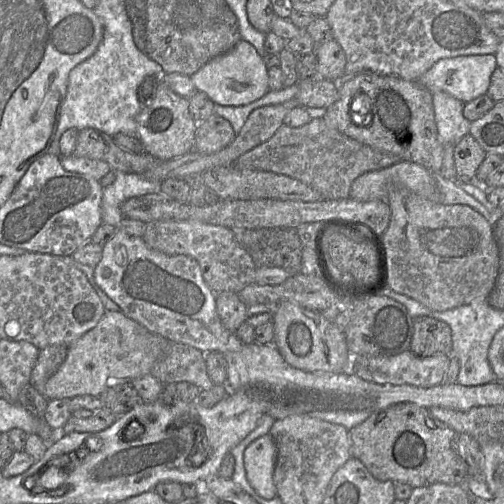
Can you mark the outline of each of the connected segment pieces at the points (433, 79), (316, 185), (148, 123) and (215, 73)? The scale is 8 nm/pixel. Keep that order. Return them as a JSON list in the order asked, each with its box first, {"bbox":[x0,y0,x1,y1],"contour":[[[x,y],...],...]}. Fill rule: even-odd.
[{"bbox":[417,54,496,104],"contour":[[[494,54],[443,58],[417,81],[431,92],[446,92],[465,104],[487,93],[496,68]]]},{"bbox":[234,118,399,200],"contour":[[[314,118],[300,127],[282,124],[270,139],[242,154],[234,164],[240,168],[287,175],[318,191],[323,200],[338,200],[350,197],[354,180],[362,174],[399,161],[395,155],[373,149],[329,127],[323,118]]]},{"bbox":[136,80,197,161],"contour":[[[160,80],[152,100],[143,105],[136,116],[137,138],[145,153],[168,161],[193,150],[197,124],[189,110],[189,99],[178,95]]]},{"bbox":[190,39,270,106],"contour":[[[243,39],[230,51],[210,60],[190,77],[196,91],[205,93],[215,104],[223,106],[247,105],[270,91],[268,68],[263,57],[252,44]]]}]

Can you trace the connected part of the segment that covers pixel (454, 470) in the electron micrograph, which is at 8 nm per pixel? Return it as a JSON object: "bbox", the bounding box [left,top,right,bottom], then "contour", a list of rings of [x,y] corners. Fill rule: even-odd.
{"bbox":[348,402,469,488],"contour":[[[410,402],[397,403],[372,412],[363,423],[348,431],[352,456],[359,459],[377,480],[401,482],[417,488],[434,483],[463,485],[469,475],[469,466],[455,447],[458,433],[434,417],[428,408]]]}

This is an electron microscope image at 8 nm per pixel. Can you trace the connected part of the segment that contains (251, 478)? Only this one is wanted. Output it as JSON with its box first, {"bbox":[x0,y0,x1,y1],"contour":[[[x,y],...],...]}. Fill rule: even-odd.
{"bbox":[244,434,277,500],"contour":[[[270,434],[252,441],[244,452],[246,477],[260,497],[271,500],[277,496],[273,480],[277,447]]]}

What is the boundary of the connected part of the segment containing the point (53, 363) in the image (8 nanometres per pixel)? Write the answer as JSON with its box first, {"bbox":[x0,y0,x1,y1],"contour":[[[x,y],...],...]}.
{"bbox":[30,345,67,395],"contour":[[[50,345],[39,350],[37,361],[32,369],[30,385],[43,395],[47,380],[58,370],[67,354],[67,347]]]}

